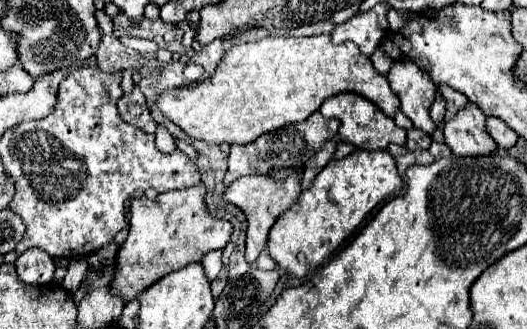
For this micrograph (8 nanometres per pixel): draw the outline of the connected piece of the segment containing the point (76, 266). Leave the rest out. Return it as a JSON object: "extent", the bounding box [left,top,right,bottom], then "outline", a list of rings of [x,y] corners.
{"extent":[61,259,87,293],"outline":[[[71,259],[69,267],[67,267],[67,275],[65,275],[65,279],[63,279],[61,285],[65,289],[69,289],[69,293],[73,293],[83,283],[85,273],[87,273],[87,261],[85,259]]]}

